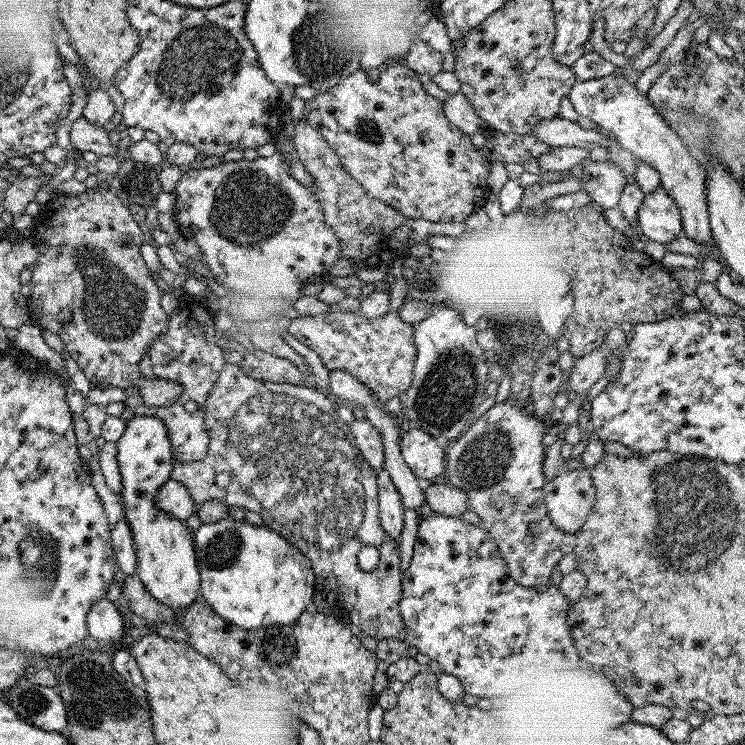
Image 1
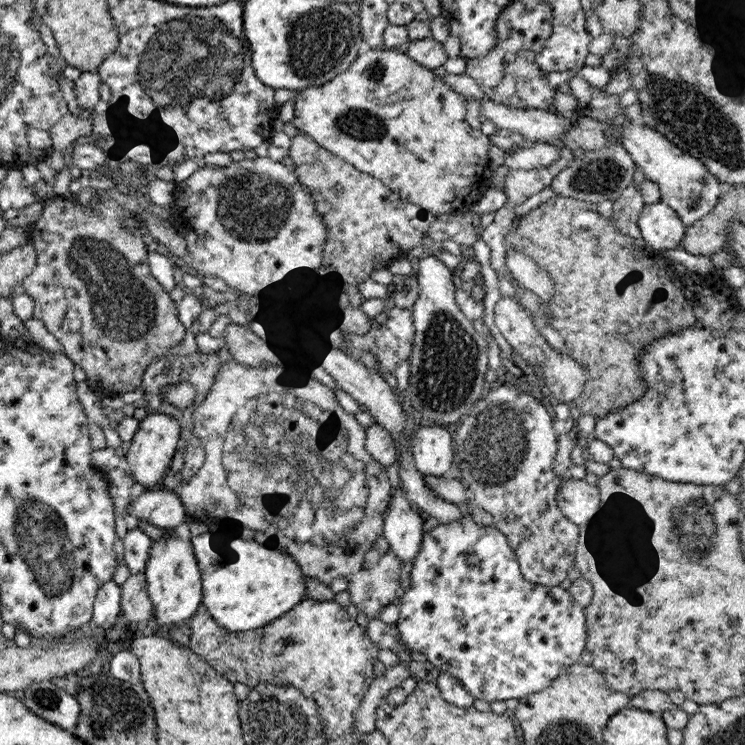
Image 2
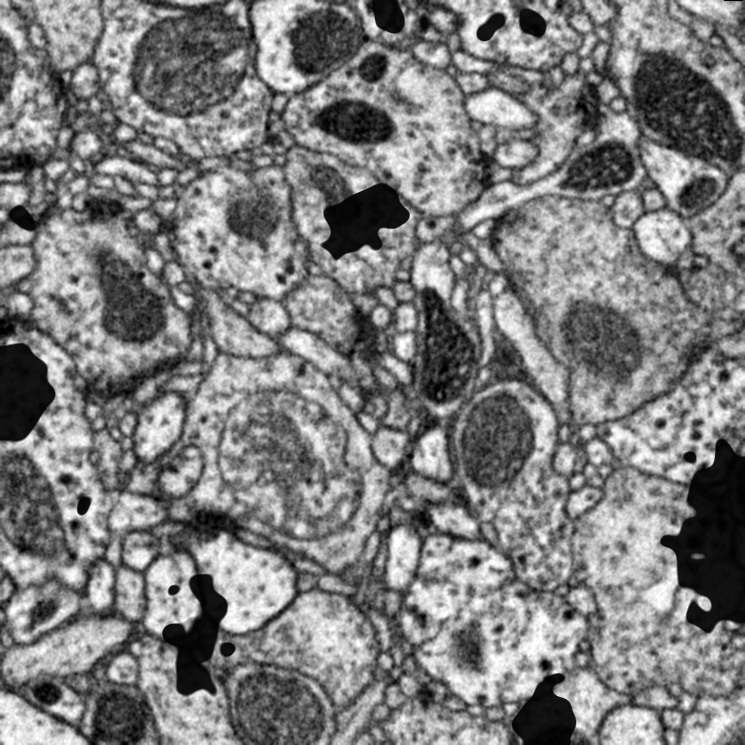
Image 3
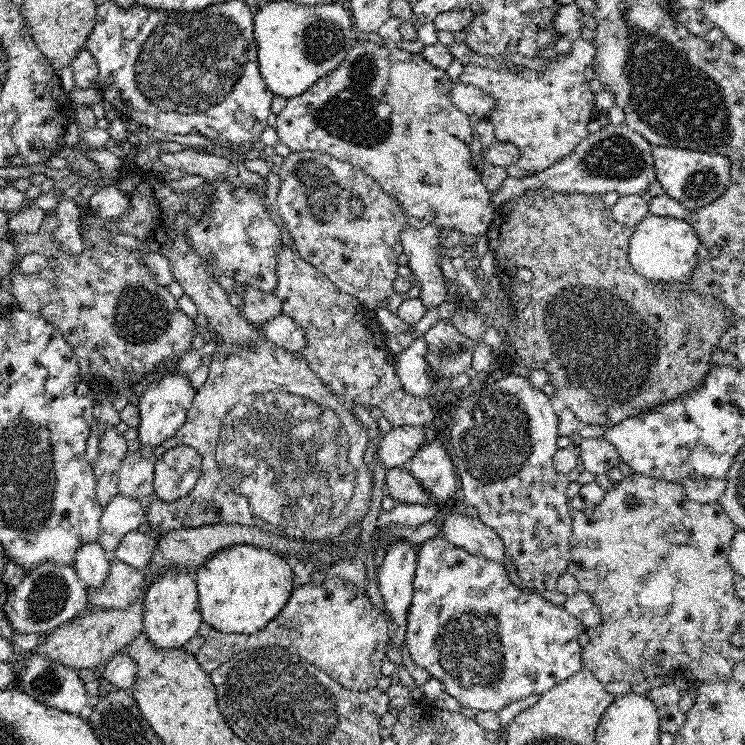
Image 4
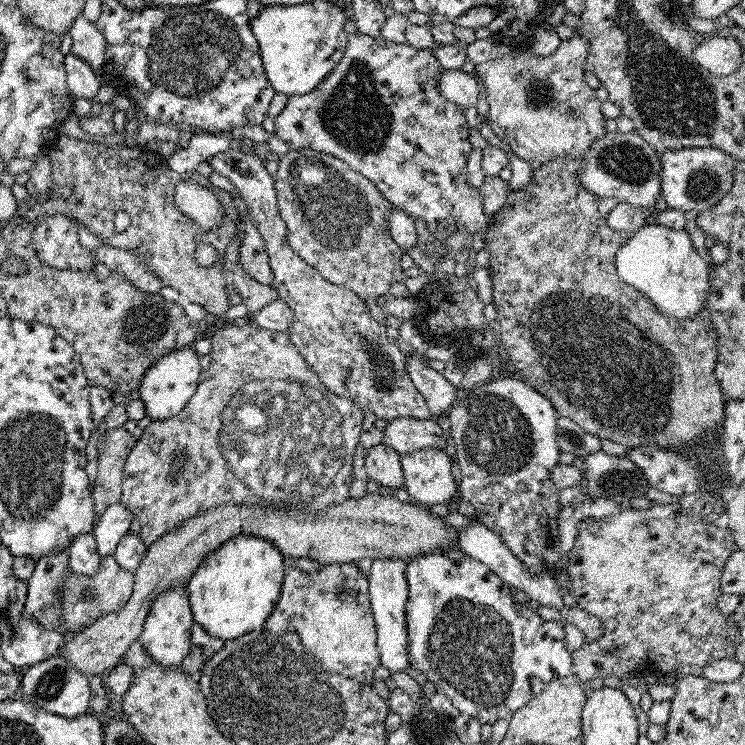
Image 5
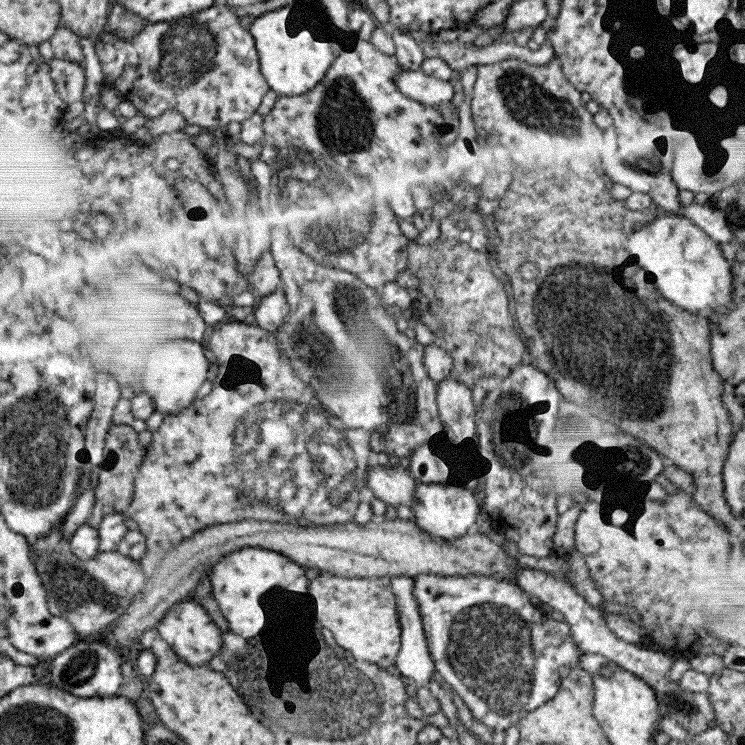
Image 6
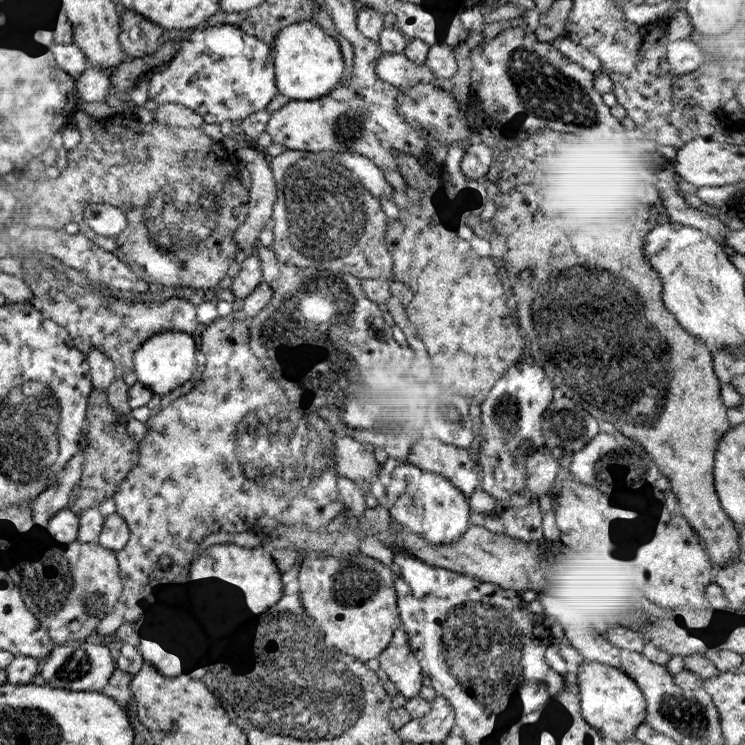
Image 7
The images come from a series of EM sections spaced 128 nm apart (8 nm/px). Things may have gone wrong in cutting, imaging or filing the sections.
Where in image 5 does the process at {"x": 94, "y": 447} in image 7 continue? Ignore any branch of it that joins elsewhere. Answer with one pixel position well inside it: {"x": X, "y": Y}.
{"x": 105, "y": 490}

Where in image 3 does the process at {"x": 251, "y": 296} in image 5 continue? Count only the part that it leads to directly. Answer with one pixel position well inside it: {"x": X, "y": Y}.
{"x": 270, "y": 317}

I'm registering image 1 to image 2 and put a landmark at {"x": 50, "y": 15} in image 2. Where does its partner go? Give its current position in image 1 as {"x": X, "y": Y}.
{"x": 57, "y": 19}

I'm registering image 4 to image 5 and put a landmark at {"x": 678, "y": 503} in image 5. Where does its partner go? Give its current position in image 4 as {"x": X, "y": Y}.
{"x": 670, "y": 482}

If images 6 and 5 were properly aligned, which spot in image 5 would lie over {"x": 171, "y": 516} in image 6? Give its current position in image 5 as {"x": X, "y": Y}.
{"x": 159, "y": 507}

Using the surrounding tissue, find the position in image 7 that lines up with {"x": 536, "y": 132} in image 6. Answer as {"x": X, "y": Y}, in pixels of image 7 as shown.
{"x": 546, "y": 120}

